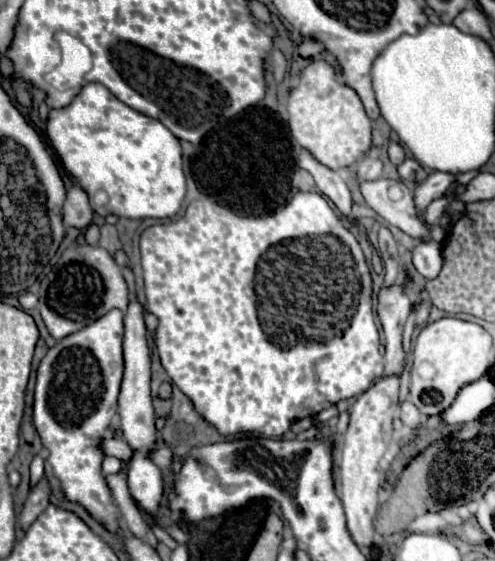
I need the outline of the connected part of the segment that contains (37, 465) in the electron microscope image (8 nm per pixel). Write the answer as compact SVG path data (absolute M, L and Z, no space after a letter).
M36 456L30 464L30 486L34 486L44 474L44 458L42 456Z

